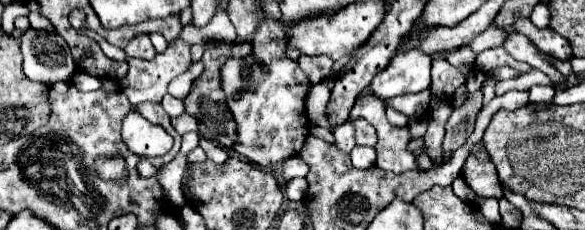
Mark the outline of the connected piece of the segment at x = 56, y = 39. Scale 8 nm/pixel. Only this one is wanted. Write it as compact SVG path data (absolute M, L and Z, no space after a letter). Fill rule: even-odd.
M29 28L19 40L23 52L23 72L29 80L51 86L51 82L69 80L69 76L75 74L71 50L59 34Z

